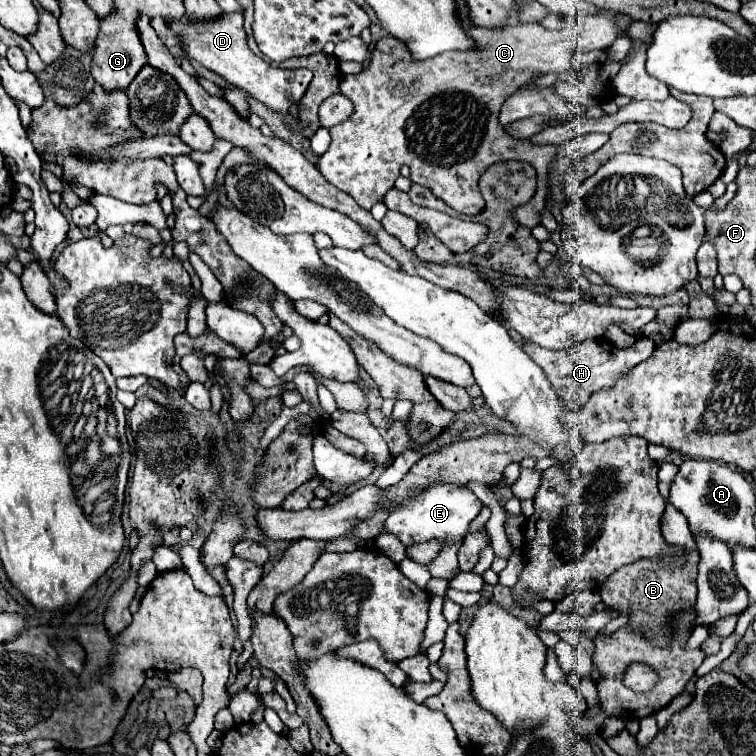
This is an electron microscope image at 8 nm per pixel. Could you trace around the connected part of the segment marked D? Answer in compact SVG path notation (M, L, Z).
M223 13L223 17L219 17L217 21L191 23L187 19L181 19L171 21L169 25L181 39L181 45L185 47L189 59L199 61L209 71L221 75L227 83L247 91L253 99L265 103L265 107L273 109L275 113L289 113L291 105L301 101L313 79L313 73L309 69L279 69L279 67L271 69L267 61L257 57L247 45L243 15L239 13Z

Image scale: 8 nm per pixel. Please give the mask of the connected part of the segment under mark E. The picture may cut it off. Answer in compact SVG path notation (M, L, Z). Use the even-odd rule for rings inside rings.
M433 485L419 497L405 503L403 507L397 507L385 521L383 531L397 535L403 541L403 545L423 543L433 537L441 537L443 545L449 545L453 539L467 535L469 523L477 517L479 509L481 501L475 497L473 491L453 485Z

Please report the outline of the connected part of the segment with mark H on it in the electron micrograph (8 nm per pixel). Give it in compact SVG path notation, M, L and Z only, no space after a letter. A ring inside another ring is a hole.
M645 337L645 339L637 339L637 343L633 347L629 347L629 349L617 349L607 339L591 339L591 341L579 343L579 345L571 347L571 349L551 351L551 349L543 349L539 345L533 345L531 341L525 341L523 349L545 371L545 375L551 381L553 389L563 399L565 411L577 411L577 409L581 409L581 405L585 405L585 401L595 391L611 389L615 385L615 379L623 371L629 371L631 367L635 367L641 361L645 361L653 353L655 343Z

